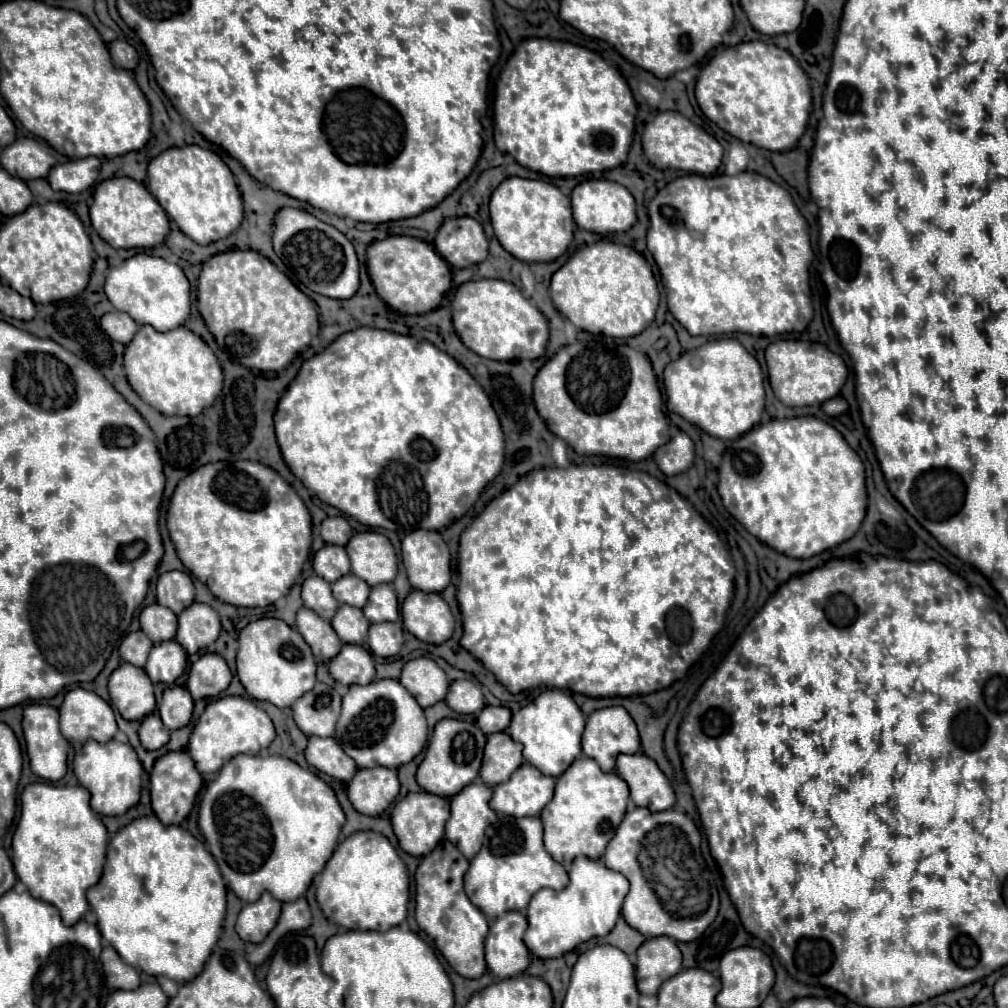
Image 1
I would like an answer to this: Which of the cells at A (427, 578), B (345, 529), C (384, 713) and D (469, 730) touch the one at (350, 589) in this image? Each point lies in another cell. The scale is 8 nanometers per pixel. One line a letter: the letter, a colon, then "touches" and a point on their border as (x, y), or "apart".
A: apart
B: apart
C: apart
D: apart

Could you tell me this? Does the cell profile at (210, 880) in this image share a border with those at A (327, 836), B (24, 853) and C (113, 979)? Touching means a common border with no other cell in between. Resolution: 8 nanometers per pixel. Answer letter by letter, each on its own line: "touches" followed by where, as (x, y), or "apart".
A: touches (216, 863)
B: touches (100, 875)
C: touches (122, 959)

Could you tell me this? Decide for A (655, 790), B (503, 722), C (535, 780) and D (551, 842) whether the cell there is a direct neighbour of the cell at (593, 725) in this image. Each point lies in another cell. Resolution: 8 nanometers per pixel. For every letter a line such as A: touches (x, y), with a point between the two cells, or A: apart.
A: touches (624, 753)
B: apart
C: apart
D: touches (598, 764)

